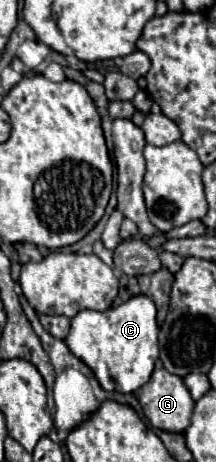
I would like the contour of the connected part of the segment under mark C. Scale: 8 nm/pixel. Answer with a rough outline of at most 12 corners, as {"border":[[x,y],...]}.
{"border":[[141,294],[71,318],[67,348],[103,390],[135,392],[159,358]]}

